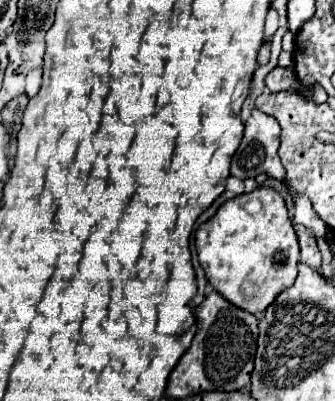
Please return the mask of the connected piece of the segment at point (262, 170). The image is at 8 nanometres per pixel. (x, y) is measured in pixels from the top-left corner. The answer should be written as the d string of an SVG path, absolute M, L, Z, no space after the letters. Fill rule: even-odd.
M253 110L245 122L245 134L241 146L231 160L231 174L245 180L257 174L267 174L271 178L283 180L285 170L279 162L279 122L265 112Z

